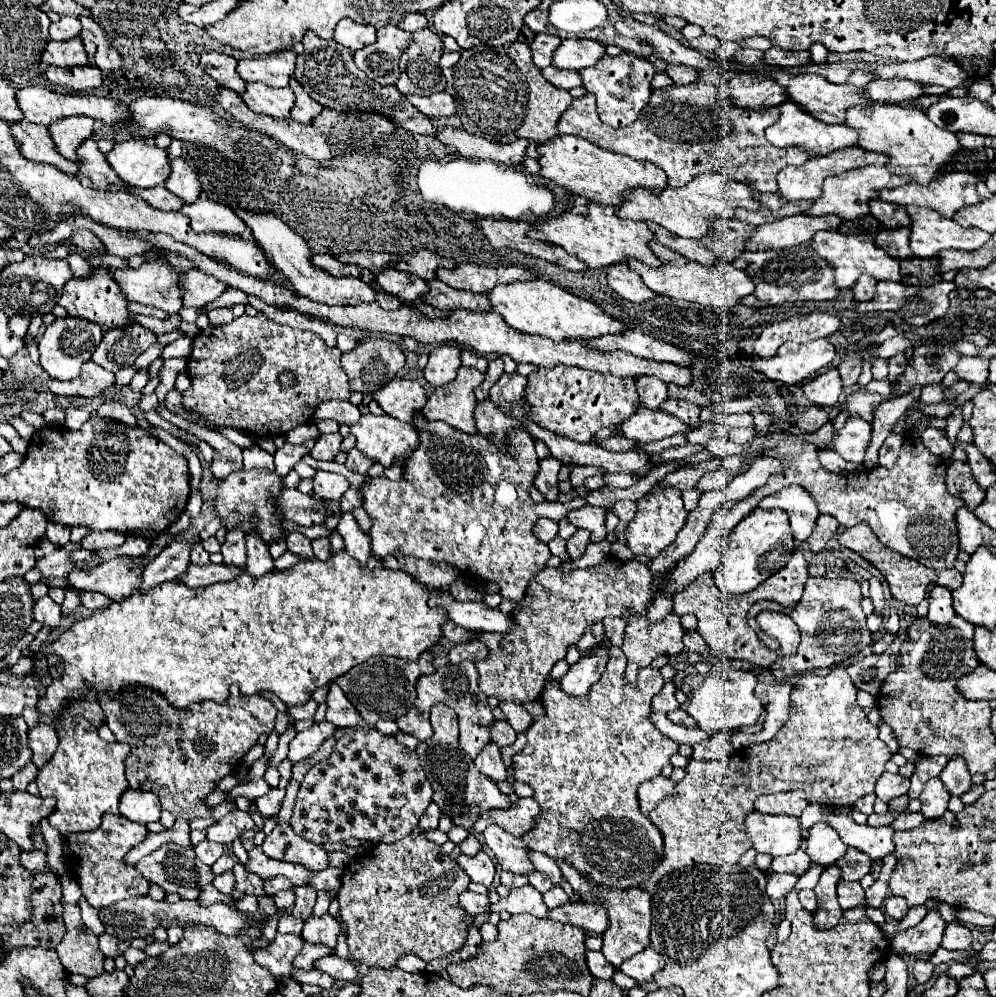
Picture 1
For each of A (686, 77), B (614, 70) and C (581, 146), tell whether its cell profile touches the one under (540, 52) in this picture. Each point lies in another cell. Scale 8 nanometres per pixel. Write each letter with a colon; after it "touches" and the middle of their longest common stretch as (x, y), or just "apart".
A: apart
B: apart
C: apart

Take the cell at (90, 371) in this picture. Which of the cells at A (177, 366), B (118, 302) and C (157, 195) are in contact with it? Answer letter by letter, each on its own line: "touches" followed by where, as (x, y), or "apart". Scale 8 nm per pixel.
A: apart
B: apart
C: apart

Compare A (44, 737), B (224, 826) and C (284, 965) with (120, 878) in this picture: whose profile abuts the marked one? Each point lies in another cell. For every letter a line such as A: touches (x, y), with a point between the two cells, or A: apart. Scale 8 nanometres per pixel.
A: apart
B: apart
C: apart

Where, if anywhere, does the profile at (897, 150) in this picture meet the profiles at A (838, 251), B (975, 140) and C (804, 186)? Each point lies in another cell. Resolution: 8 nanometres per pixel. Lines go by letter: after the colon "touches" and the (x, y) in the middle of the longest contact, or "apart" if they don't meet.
A: apart
B: touches (957, 140)
C: touches (874, 151)

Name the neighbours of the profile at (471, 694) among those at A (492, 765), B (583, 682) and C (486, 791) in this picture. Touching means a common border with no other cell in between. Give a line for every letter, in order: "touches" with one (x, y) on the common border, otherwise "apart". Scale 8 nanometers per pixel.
A: touches (481, 750)
B: apart
C: touches (457, 723)

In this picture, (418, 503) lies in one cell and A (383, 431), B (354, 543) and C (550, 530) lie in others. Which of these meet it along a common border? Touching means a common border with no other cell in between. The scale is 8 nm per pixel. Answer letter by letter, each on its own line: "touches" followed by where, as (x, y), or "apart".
A: touches (418, 440)
B: touches (370, 543)
C: touches (535, 523)

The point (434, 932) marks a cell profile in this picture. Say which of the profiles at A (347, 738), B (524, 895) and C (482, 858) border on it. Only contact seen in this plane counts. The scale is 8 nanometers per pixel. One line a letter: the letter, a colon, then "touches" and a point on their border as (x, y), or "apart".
A: touches (397, 839)
B: apart
C: touches (463, 870)

